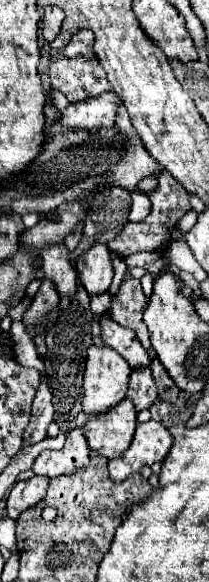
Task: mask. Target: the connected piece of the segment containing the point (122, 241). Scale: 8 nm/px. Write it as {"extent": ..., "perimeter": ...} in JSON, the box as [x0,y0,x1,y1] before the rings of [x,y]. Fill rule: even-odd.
{"extent":[108,172,190,256],"perimeter":[[[162,172],[158,176],[158,186],[151,191],[145,192],[147,196],[152,200],[152,210],[150,210],[150,216],[146,216],[146,220],[142,222],[126,222],[126,226],[122,228],[122,232],[112,240],[108,242],[108,248],[120,256],[128,256],[128,254],[134,254],[134,252],[140,252],[140,250],[156,250],[156,248],[162,248],[168,244],[170,236],[170,224],[178,224],[178,220],[182,218],[182,214],[186,210],[190,210],[190,202],[188,202],[188,194],[186,190],[182,188],[182,184],[178,184],[178,180],[174,180],[170,176],[170,172]]]}

